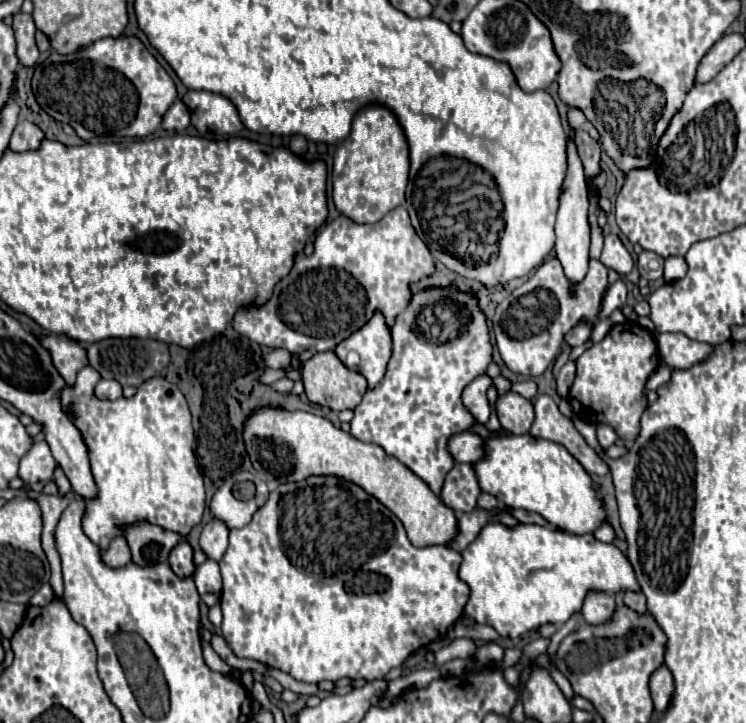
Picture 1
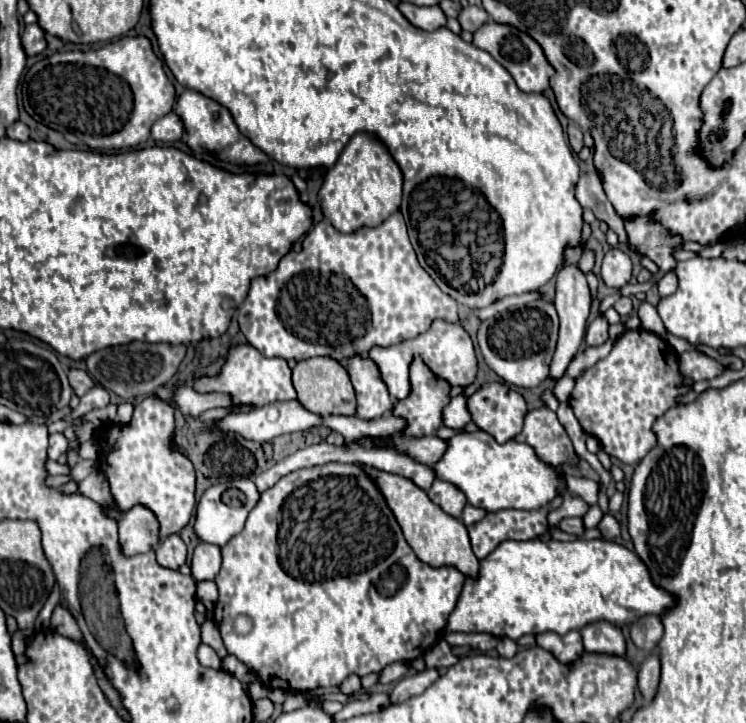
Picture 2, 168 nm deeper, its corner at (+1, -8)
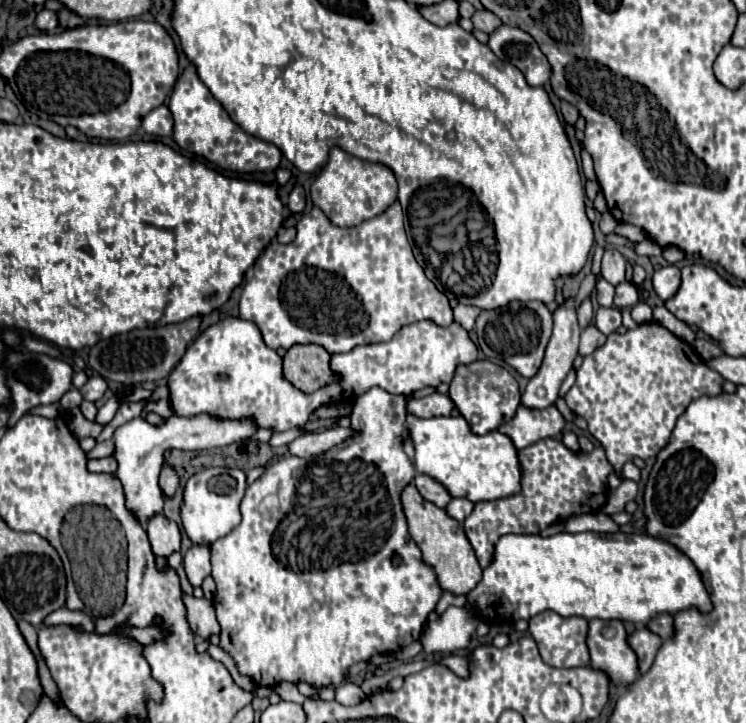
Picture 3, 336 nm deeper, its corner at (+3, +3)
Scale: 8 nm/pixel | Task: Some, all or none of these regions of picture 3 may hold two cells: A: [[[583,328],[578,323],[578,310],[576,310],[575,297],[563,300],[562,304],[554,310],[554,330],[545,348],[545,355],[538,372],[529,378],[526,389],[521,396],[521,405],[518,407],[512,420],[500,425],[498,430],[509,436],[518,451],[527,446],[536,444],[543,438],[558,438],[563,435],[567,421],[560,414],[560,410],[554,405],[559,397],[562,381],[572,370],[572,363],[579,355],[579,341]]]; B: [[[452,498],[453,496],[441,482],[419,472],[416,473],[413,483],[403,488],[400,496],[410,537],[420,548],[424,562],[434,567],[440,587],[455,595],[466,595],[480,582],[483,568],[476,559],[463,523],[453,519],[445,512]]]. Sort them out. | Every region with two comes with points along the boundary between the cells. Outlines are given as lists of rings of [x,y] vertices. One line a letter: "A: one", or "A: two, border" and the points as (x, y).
A: two, border (553, 404), (541, 409), (521, 405)
B: two, border (413, 483), (416, 490), (423, 497), (437, 506), (445, 508)

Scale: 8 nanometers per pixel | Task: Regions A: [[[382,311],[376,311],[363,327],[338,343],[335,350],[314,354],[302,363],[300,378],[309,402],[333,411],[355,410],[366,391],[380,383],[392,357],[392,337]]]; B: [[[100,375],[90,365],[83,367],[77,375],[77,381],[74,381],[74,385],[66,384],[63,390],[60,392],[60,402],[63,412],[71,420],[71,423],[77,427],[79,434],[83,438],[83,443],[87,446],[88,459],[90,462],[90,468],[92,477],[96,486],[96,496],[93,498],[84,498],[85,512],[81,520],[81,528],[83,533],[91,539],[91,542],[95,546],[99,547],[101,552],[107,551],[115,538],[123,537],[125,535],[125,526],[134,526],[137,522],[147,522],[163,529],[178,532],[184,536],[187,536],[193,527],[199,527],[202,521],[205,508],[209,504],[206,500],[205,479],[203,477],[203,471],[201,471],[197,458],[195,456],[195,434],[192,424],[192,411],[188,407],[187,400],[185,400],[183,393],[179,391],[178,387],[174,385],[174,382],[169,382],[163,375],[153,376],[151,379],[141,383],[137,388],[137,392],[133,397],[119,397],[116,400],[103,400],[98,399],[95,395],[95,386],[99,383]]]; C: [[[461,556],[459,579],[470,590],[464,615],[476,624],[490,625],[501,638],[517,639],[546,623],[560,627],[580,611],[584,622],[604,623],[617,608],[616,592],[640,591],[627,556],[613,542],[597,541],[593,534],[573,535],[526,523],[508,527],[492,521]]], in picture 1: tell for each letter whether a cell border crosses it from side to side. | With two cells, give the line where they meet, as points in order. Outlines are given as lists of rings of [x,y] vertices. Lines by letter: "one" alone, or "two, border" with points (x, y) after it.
A: two, border (334, 350), (336, 356), (350, 370), (359, 372), (364, 377), (368, 388)
B: one
C: two, border (613, 594), (606, 590), (590, 589), (584, 596), (581, 610)

